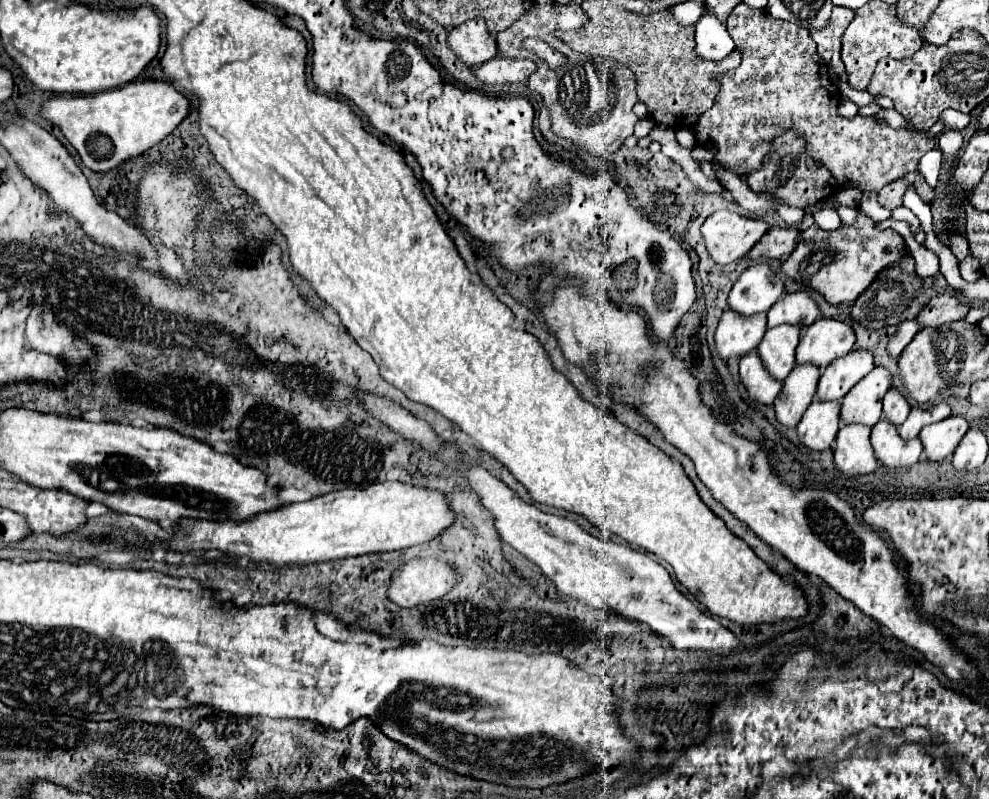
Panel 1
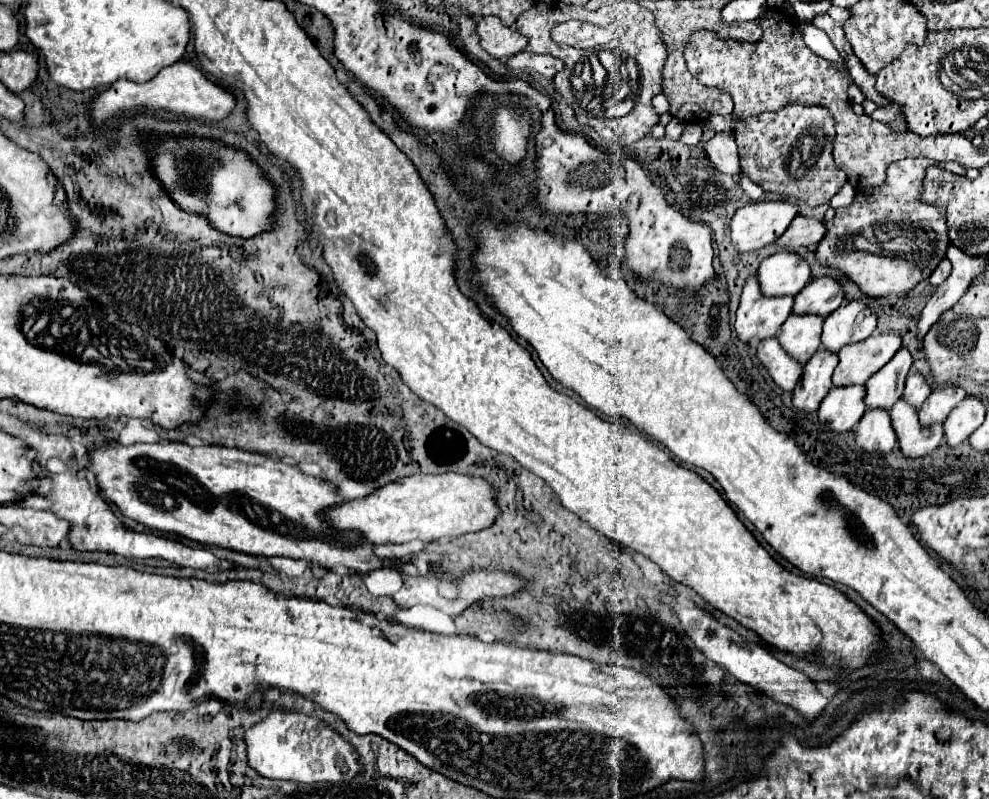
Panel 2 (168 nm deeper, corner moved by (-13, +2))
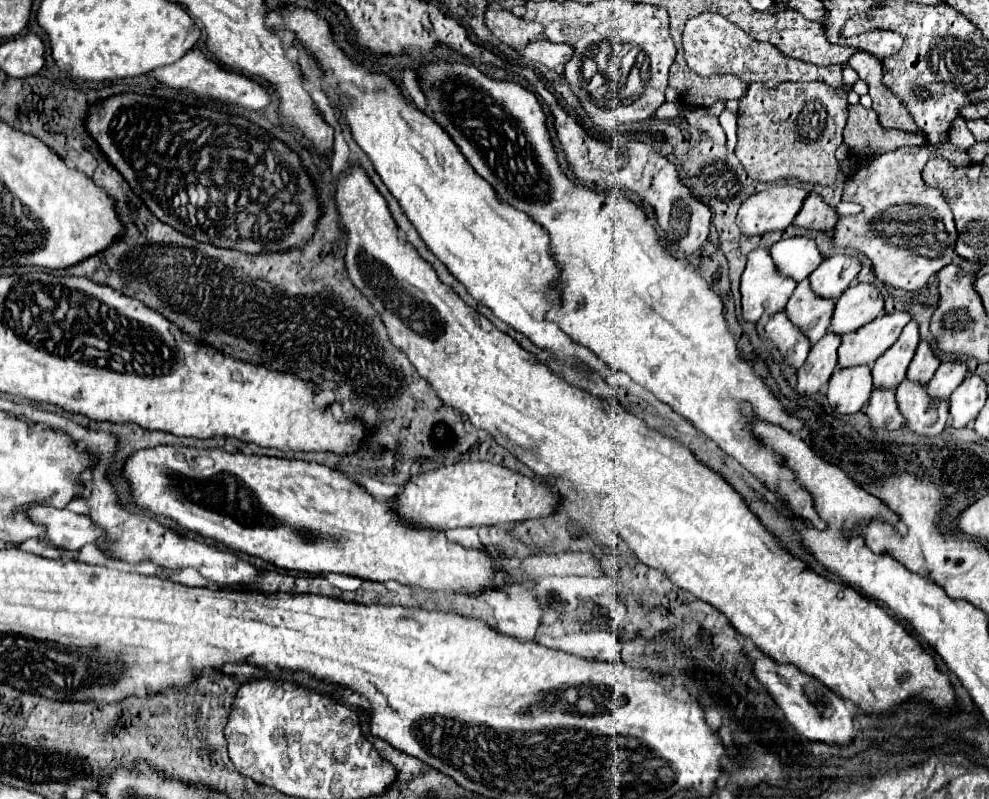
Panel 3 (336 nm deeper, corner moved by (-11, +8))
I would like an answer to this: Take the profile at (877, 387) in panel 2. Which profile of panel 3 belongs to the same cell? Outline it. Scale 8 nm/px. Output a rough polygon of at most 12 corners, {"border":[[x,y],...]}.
{"border":[[911,320],[899,340],[873,364],[875,388],[897,388],[919,344]]}

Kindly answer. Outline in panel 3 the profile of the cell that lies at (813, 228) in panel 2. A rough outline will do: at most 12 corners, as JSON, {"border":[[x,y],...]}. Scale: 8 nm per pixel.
{"border":[[813,192],[805,198],[793,226],[829,232],[835,208]]}

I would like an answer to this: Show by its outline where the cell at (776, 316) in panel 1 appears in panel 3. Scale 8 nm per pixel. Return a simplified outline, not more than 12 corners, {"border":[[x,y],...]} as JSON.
{"border":[[831,256],[809,276],[811,290],[837,300],[861,270]]}

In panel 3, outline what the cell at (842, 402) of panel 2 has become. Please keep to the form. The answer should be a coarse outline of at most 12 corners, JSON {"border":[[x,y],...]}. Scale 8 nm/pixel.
{"border":[[837,368],[827,400],[839,414],[867,404],[871,368]]}

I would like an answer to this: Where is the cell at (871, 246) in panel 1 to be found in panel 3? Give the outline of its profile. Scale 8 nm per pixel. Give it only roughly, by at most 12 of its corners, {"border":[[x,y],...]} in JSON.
{"border":[[951,142],[859,168],[833,246],[879,282],[919,290],[955,256],[953,212],[921,170],[965,167]]}

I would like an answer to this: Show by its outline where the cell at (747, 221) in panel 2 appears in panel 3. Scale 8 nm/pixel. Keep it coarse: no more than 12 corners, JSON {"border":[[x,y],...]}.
{"border":[[769,186],[741,204],[745,236],[785,230],[807,190]]}

